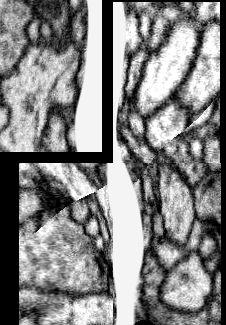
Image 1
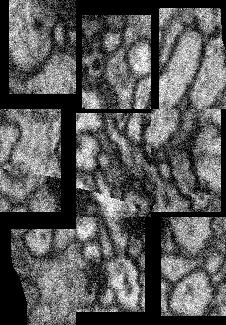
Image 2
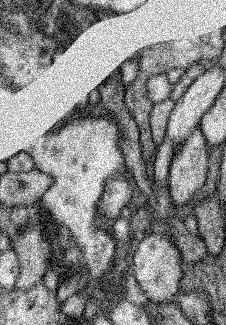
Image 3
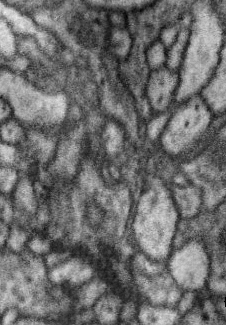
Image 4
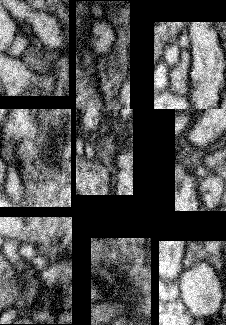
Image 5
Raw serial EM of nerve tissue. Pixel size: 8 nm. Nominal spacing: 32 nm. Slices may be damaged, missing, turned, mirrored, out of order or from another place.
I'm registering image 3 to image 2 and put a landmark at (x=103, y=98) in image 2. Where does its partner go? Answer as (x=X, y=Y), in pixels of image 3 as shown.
(x=124, y=126)

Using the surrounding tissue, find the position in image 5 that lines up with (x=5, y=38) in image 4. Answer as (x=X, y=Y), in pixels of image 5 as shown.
(x=3, y=22)

